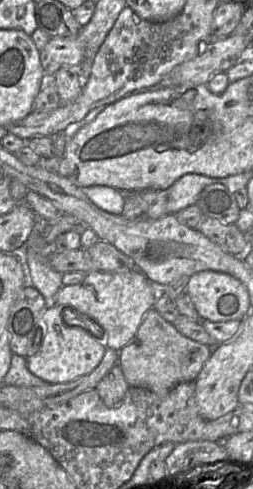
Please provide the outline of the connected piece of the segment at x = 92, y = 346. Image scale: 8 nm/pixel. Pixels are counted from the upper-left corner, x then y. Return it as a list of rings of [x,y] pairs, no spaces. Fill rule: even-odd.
[[[48,304],[46,306],[41,317],[46,324],[46,334],[38,351],[34,355],[26,357],[29,371],[49,384],[70,382],[89,374],[100,364],[107,349],[91,335],[92,329],[87,331],[82,327],[67,326],[63,321],[63,311],[66,308],[70,308],[70,306],[57,304]]]

